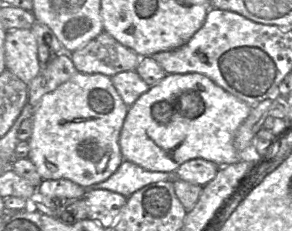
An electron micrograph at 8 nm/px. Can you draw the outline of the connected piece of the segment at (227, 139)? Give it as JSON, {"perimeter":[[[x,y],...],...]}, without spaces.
{"perimeter":[[[167,74],[129,107],[119,136],[122,156],[148,171],[174,175],[181,164],[195,158],[212,161],[219,167],[235,164],[240,161],[240,154],[234,146],[235,134],[251,108],[203,74]]]}

